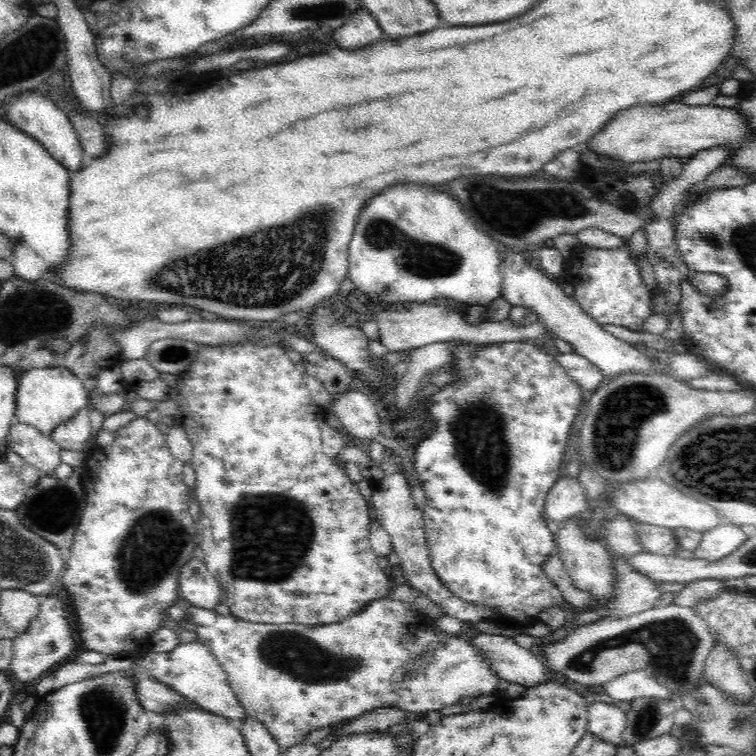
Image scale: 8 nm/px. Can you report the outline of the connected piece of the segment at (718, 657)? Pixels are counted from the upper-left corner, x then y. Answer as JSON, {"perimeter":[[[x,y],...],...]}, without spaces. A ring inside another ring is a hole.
{"perimeter":[[[722,643],[715,644],[704,661],[702,678],[736,701],[752,701],[755,694],[755,690],[746,681],[736,650]]]}

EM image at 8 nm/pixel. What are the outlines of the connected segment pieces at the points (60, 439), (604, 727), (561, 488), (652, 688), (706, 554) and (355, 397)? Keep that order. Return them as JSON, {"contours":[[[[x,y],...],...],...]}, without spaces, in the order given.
{"contours":[[[[90,408],[78,411],[76,416],[69,418],[66,422],[59,424],[51,432],[52,441],[60,446],[60,449],[69,451],[83,451],[84,444],[90,438]]],[[[594,701],[589,703],[587,732],[608,744],[621,746],[622,734],[627,726],[626,711],[617,705]]],[[[570,475],[560,478],[548,491],[544,515],[548,520],[564,524],[568,518],[579,518],[589,514],[586,491],[577,478]]],[[[630,671],[602,685],[604,692],[614,700],[631,702],[638,697],[646,699],[670,699],[672,692],[648,671]]],[[[720,524],[702,533],[700,544],[693,550],[698,559],[716,562],[732,554],[748,538],[749,530],[736,525]]],[[[359,386],[341,393],[332,401],[331,409],[342,422],[342,430],[360,438],[377,440],[380,437],[380,418],[372,400]]]]}

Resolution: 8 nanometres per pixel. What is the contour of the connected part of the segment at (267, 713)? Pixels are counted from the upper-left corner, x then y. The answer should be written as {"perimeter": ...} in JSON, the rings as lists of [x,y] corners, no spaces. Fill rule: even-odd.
{"perimeter":[[[386,596],[371,600],[361,611],[343,621],[314,626],[295,622],[263,625],[237,619],[232,614],[222,615],[215,610],[198,608],[183,599],[178,604],[186,611],[186,618],[195,624],[201,643],[208,646],[223,666],[247,716],[258,718],[283,750],[302,744],[312,730],[349,722],[378,708],[401,708],[410,714],[409,719],[458,704],[466,696],[475,698],[497,690],[496,671],[492,671],[490,661],[470,639],[459,633],[434,629],[430,617],[396,598]]]}

